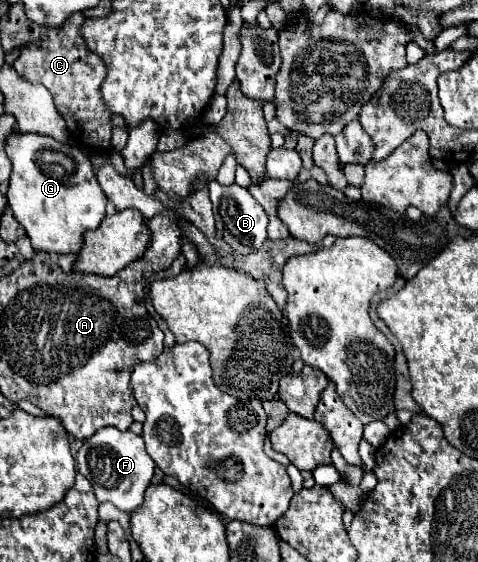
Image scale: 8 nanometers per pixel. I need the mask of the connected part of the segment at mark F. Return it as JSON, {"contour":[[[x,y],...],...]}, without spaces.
{"contour":[[[106,426],[82,444],[76,454],[76,468],[84,478],[88,478],[88,482],[92,482],[100,504],[112,502],[116,508],[132,512],[144,500],[144,492],[154,474],[154,460],[148,456],[142,436],[136,436],[130,430],[120,432],[114,426]]]}

